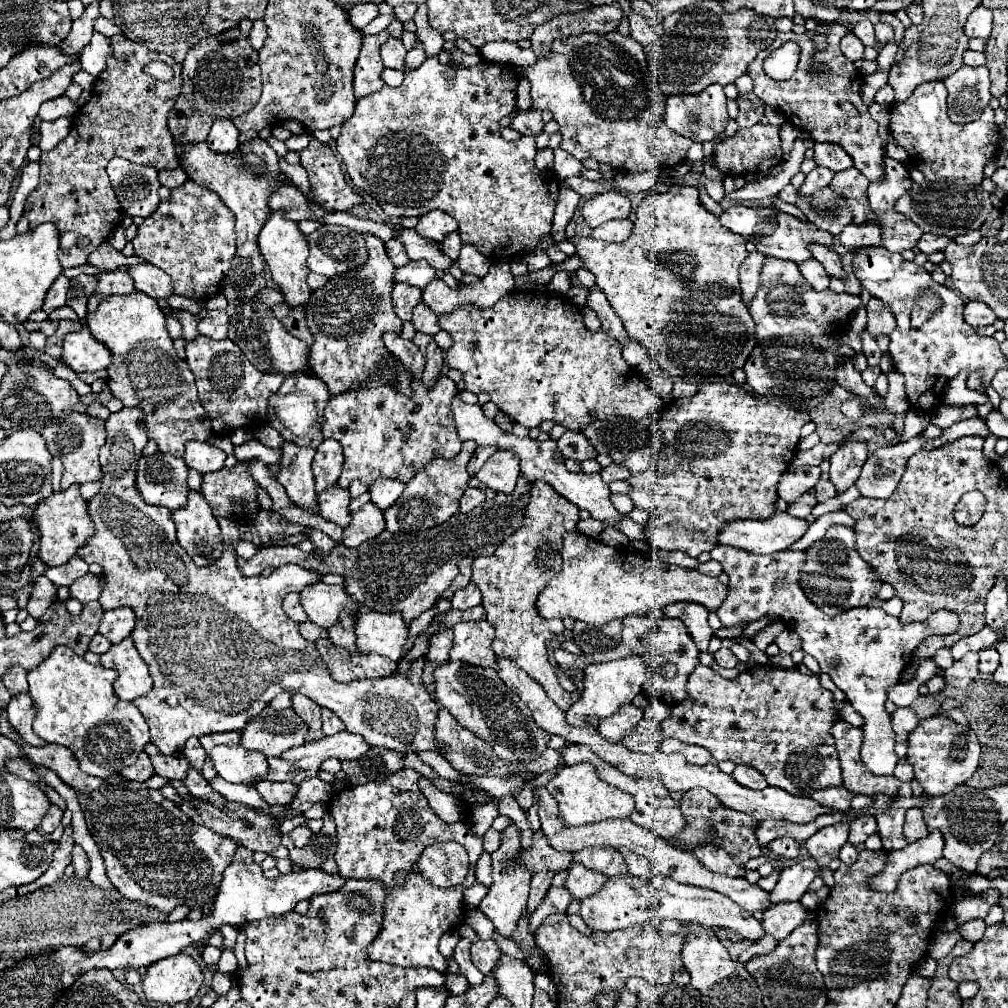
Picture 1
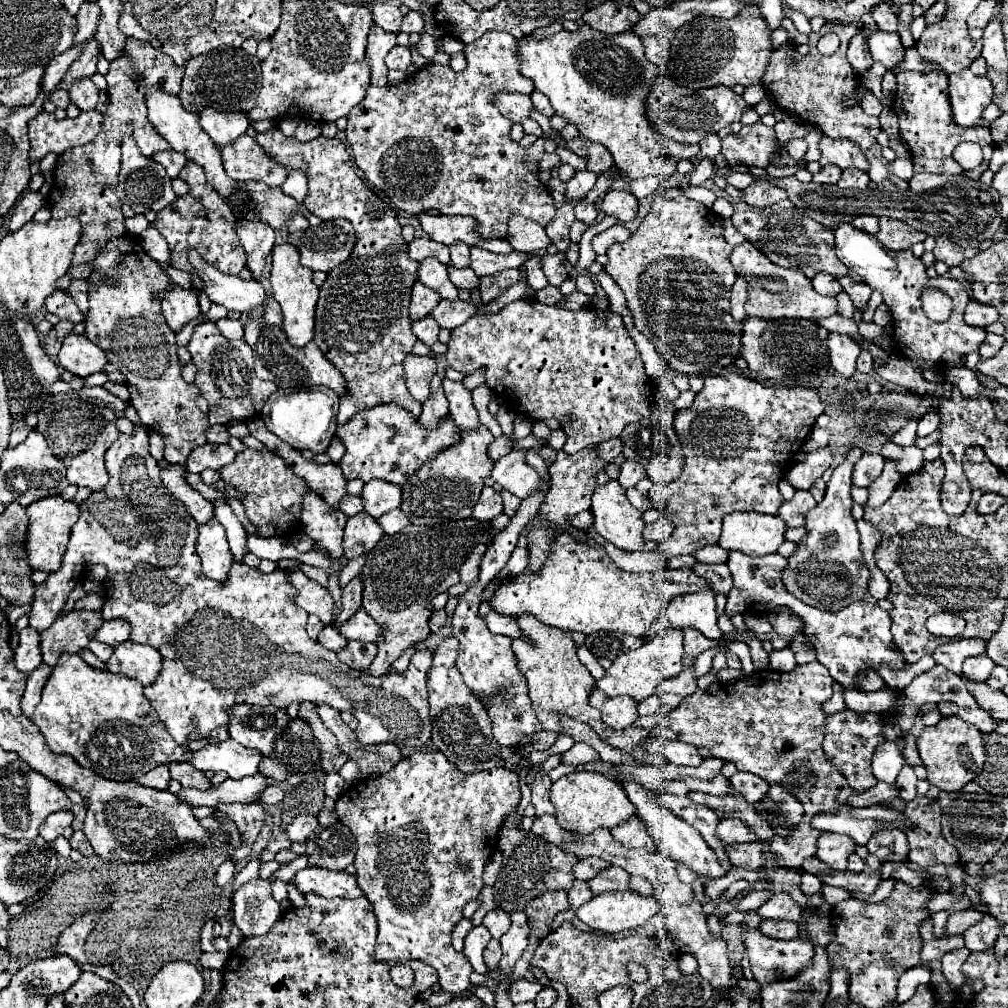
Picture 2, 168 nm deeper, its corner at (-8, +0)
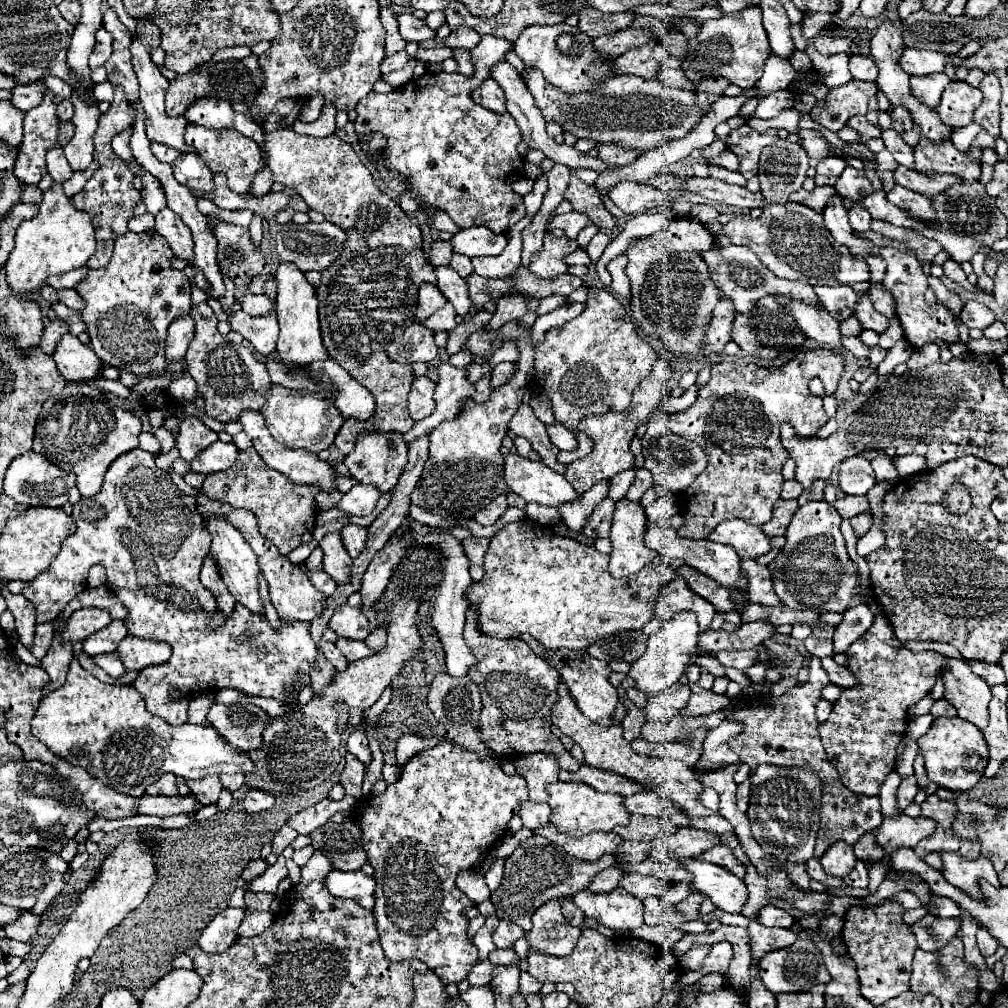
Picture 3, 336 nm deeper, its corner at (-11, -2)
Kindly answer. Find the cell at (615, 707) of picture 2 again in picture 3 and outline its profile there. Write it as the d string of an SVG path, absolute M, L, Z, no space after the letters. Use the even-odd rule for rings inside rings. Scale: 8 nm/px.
M520 635L542 659L546 659L548 663L552 663L552 667L562 675L564 683L568 685L578 709L592 721L600 721L604 717L612 717L612 713L618 707L618 691L616 687L612 687L608 683L608 675L610 675L610 667L606 661L594 659L588 655L586 649L546 649L540 647L540 643L532 641L530 635Z

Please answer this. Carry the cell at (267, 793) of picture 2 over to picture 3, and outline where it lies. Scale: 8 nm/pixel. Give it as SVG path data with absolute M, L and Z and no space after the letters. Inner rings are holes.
M250 789L248 795L244 797L244 807L250 813L258 813L264 809L270 809L274 805L274 795L260 791L260 789Z

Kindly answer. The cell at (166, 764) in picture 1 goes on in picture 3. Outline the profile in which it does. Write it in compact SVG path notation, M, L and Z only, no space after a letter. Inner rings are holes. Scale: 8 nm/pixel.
M210 775L210 777L204 777L204 779L198 779L198 781L186 781L186 785L190 787L192 795L196 795L196 799L202 803L202 805L210 805L210 803L216 803L214 797L216 791L222 791L222 785L218 781L218 775Z

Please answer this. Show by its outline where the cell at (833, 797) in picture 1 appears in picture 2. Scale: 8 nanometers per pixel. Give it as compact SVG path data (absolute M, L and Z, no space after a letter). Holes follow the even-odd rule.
M877 783L873 789L869 789L865 793L855 793L851 797L851 805L853 807L871 807L871 805L879 805L879 803L889 803L897 797L899 797L899 789L895 785Z

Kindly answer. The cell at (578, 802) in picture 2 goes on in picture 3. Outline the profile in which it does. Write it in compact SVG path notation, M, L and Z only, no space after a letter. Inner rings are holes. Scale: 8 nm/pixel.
M562 781L548 785L546 791L550 795L548 805L552 809L550 823L556 825L560 833L582 837L592 831L612 831L616 825L630 823L630 813L624 811L624 803L622 803L624 797L620 795L600 793L594 787L588 787L586 783L562 783Z

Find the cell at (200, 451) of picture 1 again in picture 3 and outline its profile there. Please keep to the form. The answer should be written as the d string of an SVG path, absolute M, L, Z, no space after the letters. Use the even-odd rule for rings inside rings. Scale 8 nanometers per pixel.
M216 441L210 447L206 447L200 455L196 455L196 459L192 459L190 471L204 473L204 475L226 471L236 461L236 455L238 455L238 447L234 443Z

